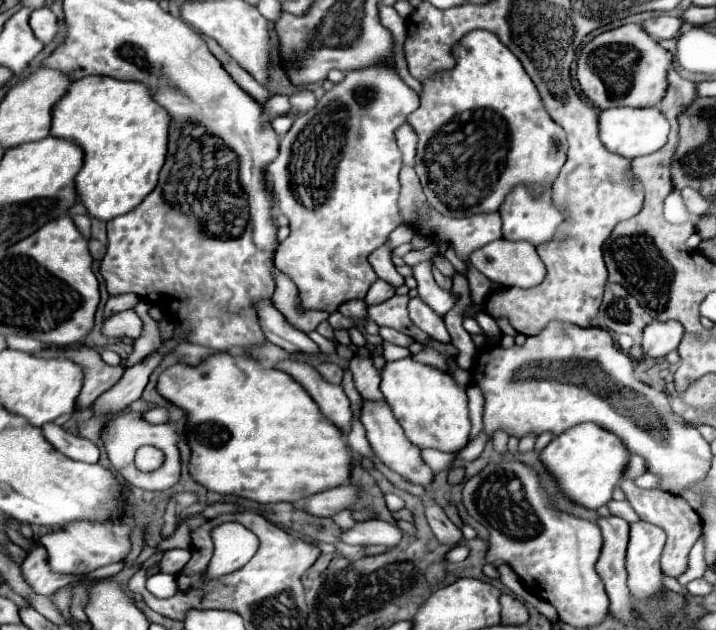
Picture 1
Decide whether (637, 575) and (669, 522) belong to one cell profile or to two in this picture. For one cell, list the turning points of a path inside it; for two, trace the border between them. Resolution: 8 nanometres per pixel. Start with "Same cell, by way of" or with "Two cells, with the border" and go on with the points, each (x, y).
Two cells, with the border (640, 521), (655, 524), (656, 526), (662, 528), (662, 530), (666, 533), (666, 541), (660, 558), (660, 566), (663, 574)

